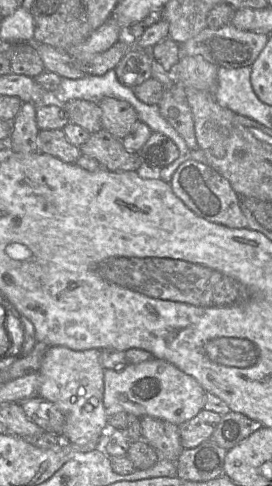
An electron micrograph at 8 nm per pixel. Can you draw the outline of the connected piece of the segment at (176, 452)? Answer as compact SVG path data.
M143 416L140 417L140 427L143 440L155 449L159 458L177 462L183 450L177 425L150 416Z

